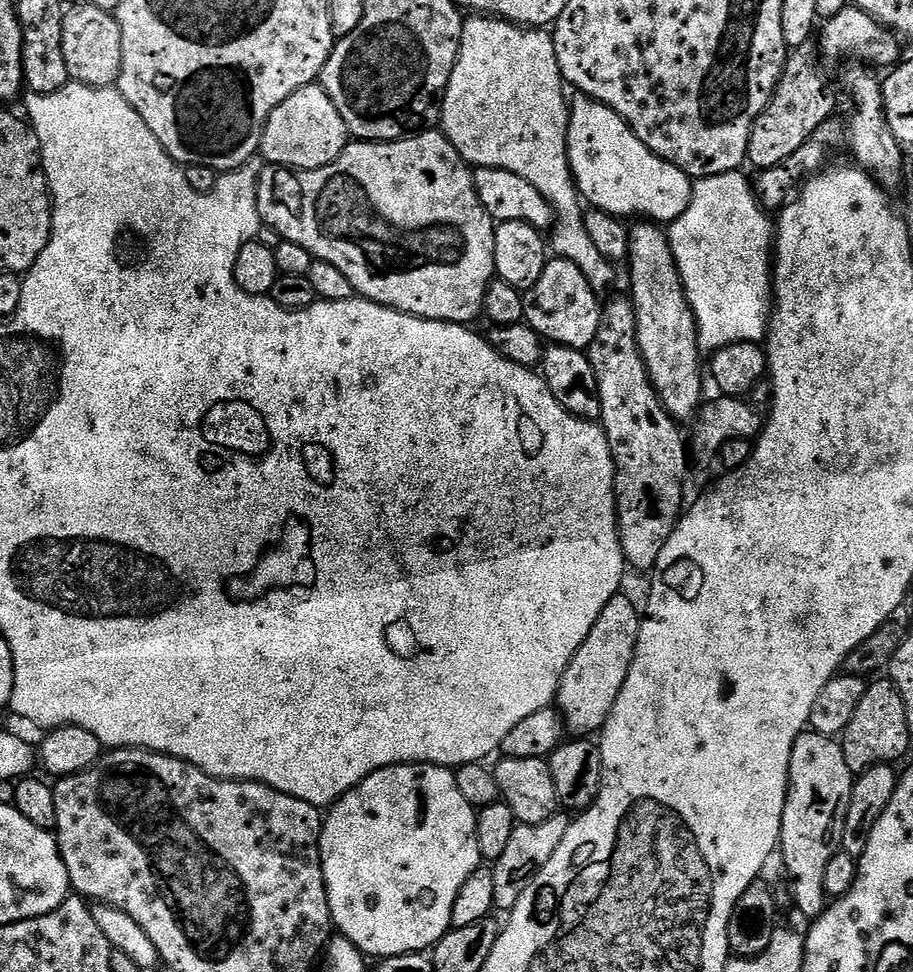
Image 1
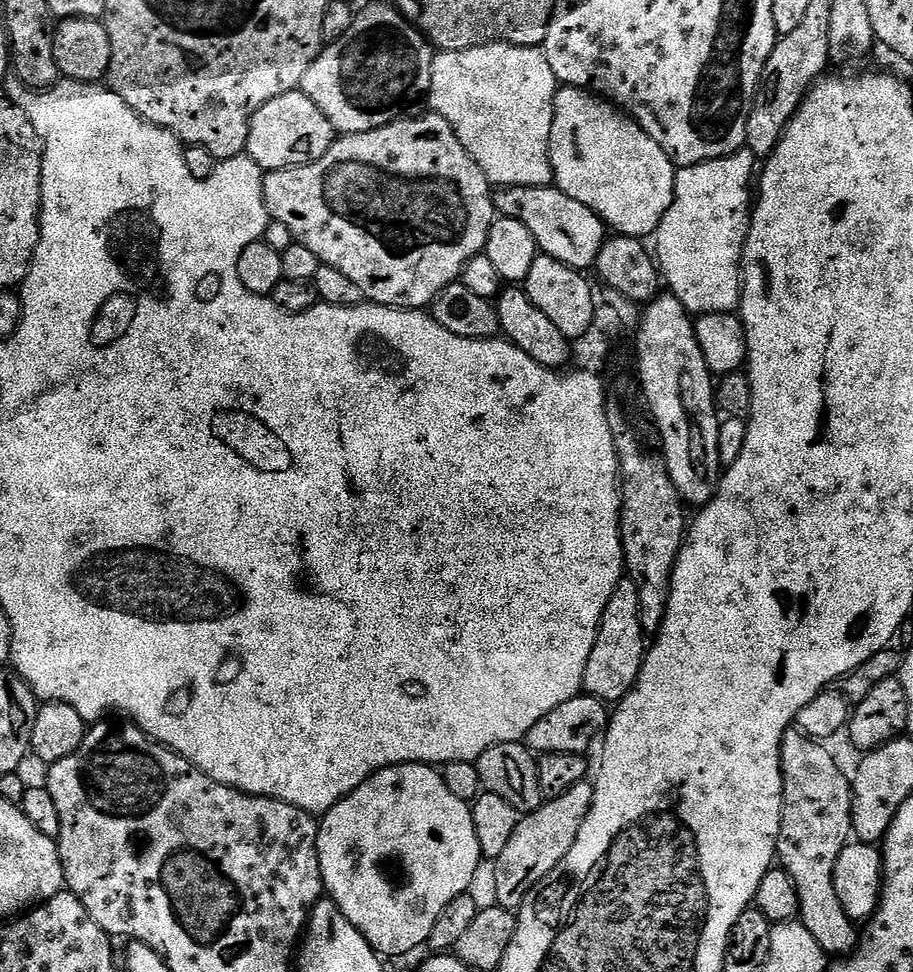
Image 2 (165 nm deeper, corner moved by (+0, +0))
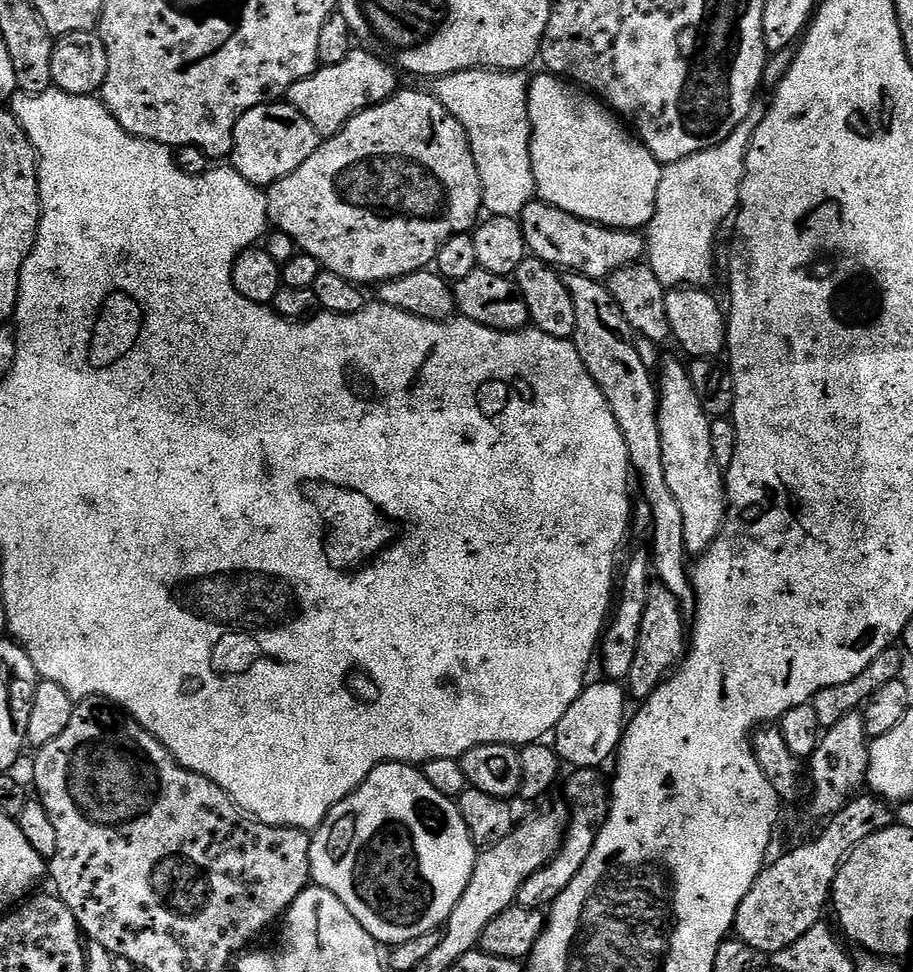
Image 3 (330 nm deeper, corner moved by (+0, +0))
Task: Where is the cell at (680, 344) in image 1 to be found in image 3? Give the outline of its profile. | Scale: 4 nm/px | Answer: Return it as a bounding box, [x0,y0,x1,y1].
[658,359,728,554]

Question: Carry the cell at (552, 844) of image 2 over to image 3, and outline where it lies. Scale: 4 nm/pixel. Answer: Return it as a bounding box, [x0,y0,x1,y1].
[518,768,610,909]

